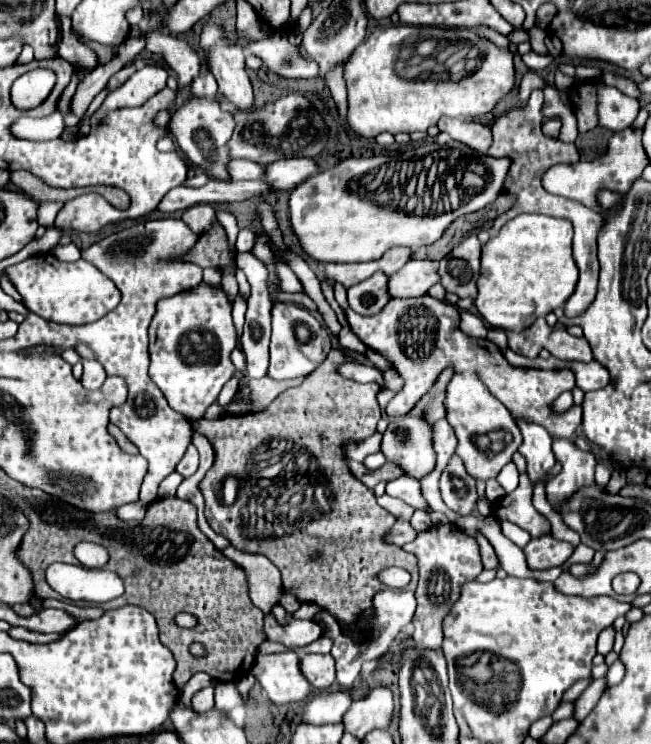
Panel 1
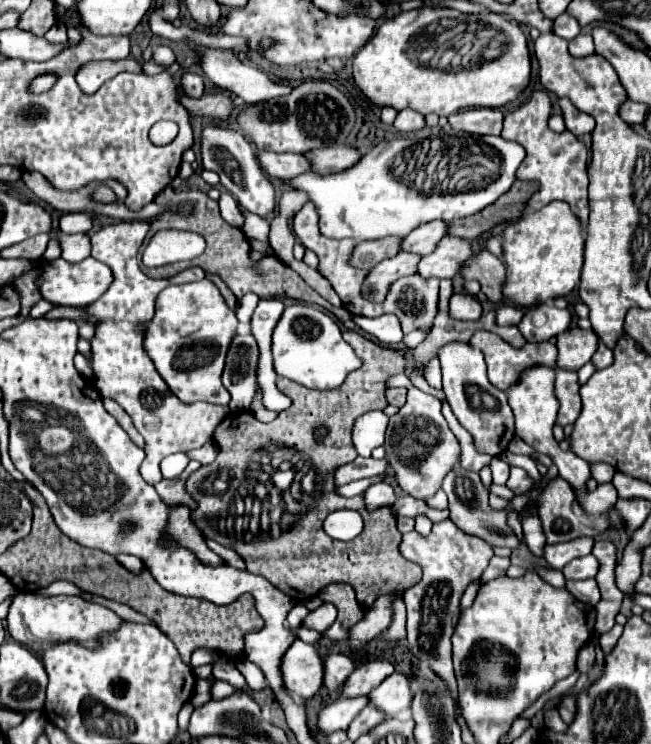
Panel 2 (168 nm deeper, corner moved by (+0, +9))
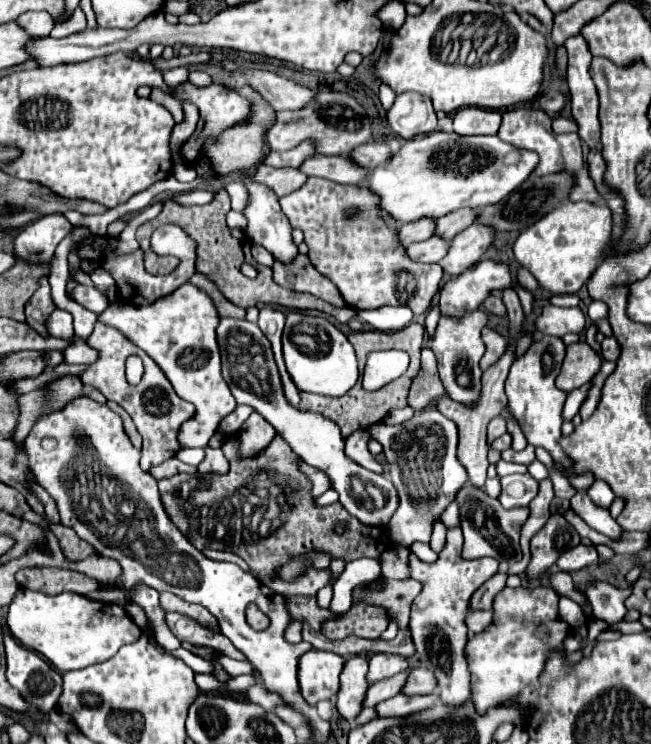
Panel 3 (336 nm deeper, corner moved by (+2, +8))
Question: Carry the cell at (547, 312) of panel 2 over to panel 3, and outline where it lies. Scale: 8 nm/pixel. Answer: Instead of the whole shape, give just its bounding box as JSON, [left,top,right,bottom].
[535,305,585,337]

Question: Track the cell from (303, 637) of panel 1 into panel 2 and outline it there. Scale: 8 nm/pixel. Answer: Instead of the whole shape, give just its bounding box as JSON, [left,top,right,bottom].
[303,602,337,632]

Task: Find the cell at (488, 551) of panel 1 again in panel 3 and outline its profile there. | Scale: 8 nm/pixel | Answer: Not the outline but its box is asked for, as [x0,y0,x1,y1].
[471,571,507,609]

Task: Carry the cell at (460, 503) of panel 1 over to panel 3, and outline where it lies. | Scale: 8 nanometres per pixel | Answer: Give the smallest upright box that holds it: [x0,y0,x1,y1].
[455,483,529,561]

